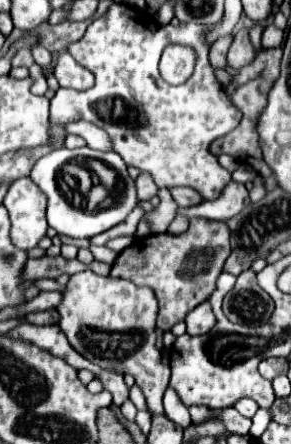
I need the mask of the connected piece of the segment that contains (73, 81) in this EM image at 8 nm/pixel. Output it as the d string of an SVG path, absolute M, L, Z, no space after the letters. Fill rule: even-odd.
M63 48L59 52L59 60L57 60L57 74L55 78L59 80L61 86L65 88L75 88L75 90L87 90L93 86L93 74L79 66L75 62L75 58L69 54L67 48Z

